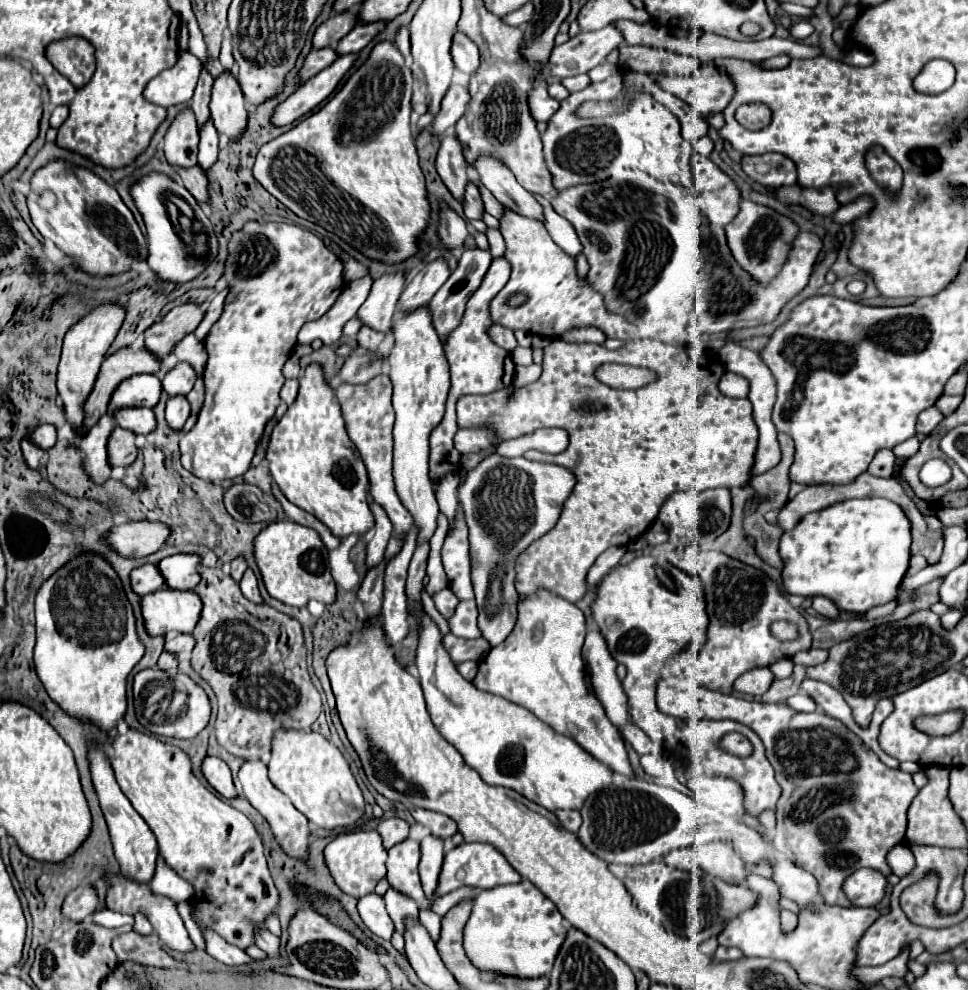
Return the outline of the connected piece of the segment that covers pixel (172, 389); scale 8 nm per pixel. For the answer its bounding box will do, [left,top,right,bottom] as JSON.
[162,362,196,394]

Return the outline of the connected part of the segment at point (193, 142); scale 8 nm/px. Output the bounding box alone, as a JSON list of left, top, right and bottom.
[164,106,198,168]

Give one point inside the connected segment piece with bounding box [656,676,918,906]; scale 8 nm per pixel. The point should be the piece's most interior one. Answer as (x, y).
(864, 811)

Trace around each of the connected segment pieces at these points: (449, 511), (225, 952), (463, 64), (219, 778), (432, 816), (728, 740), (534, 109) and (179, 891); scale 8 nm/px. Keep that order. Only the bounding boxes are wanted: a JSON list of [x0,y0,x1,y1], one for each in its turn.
[[434,474,458,529],[204,930,252,966],[452,32,480,74],[202,756,238,798],[412,808,458,838],[720,734,752,756],[528,78,558,122],[150,858,192,903]]

